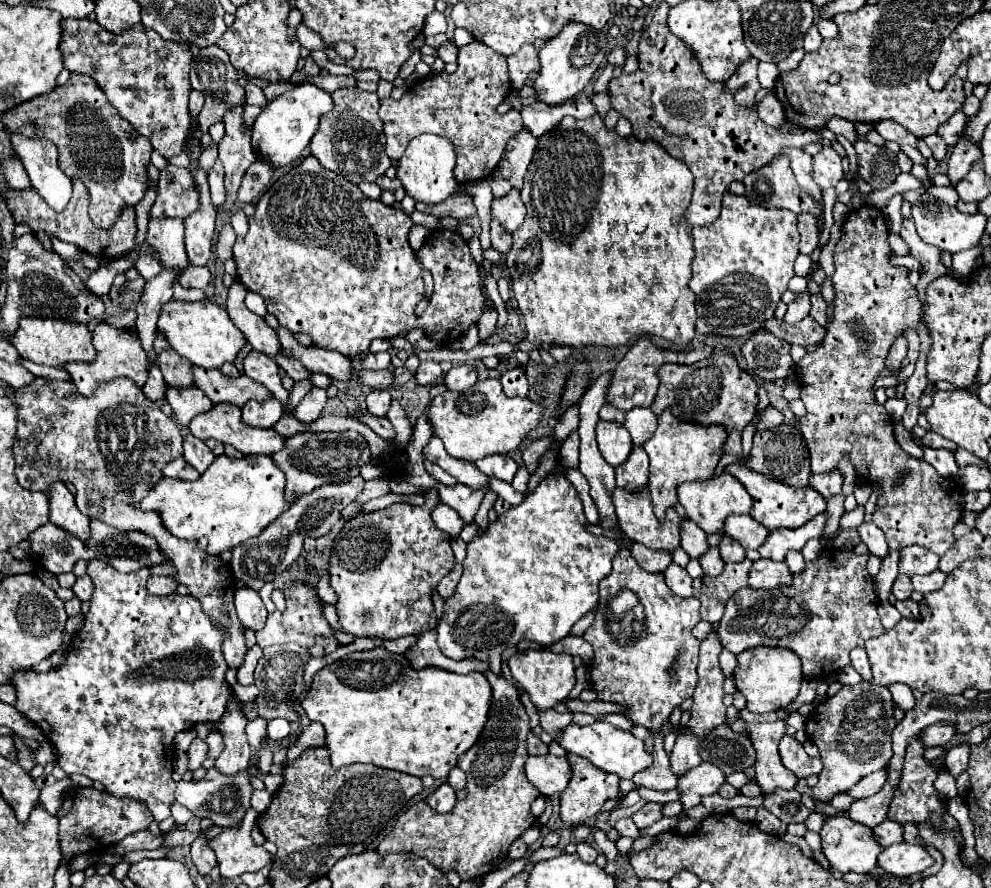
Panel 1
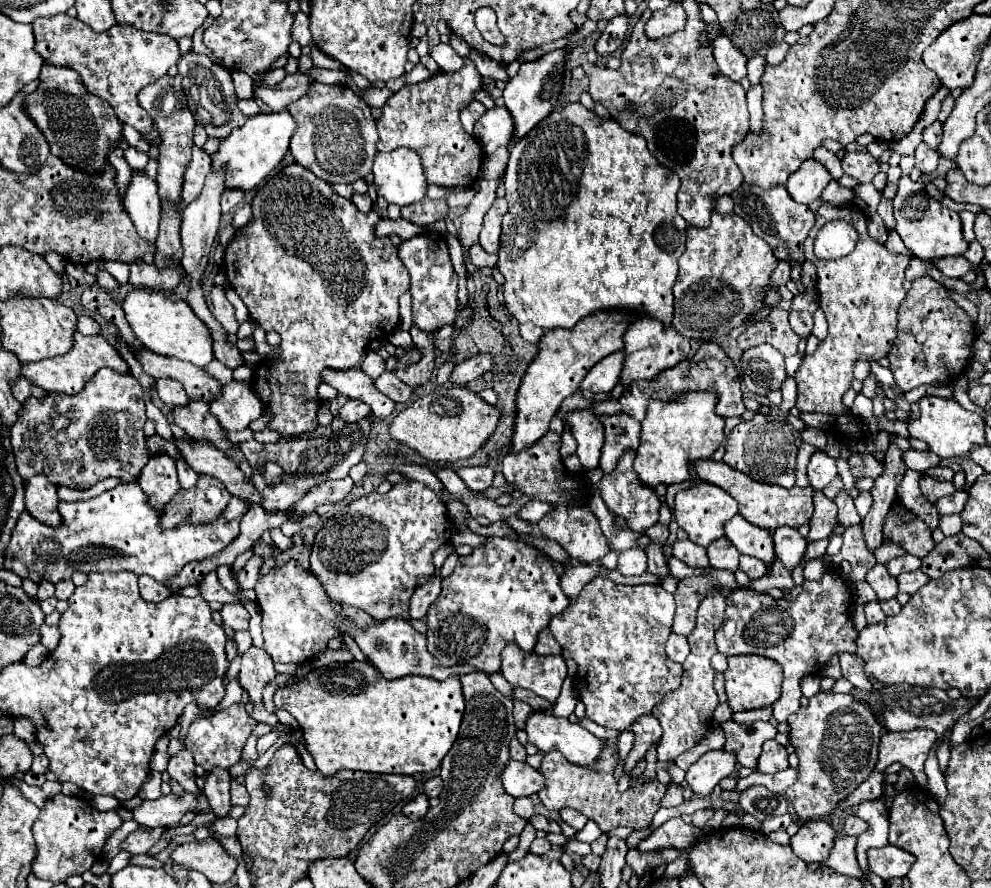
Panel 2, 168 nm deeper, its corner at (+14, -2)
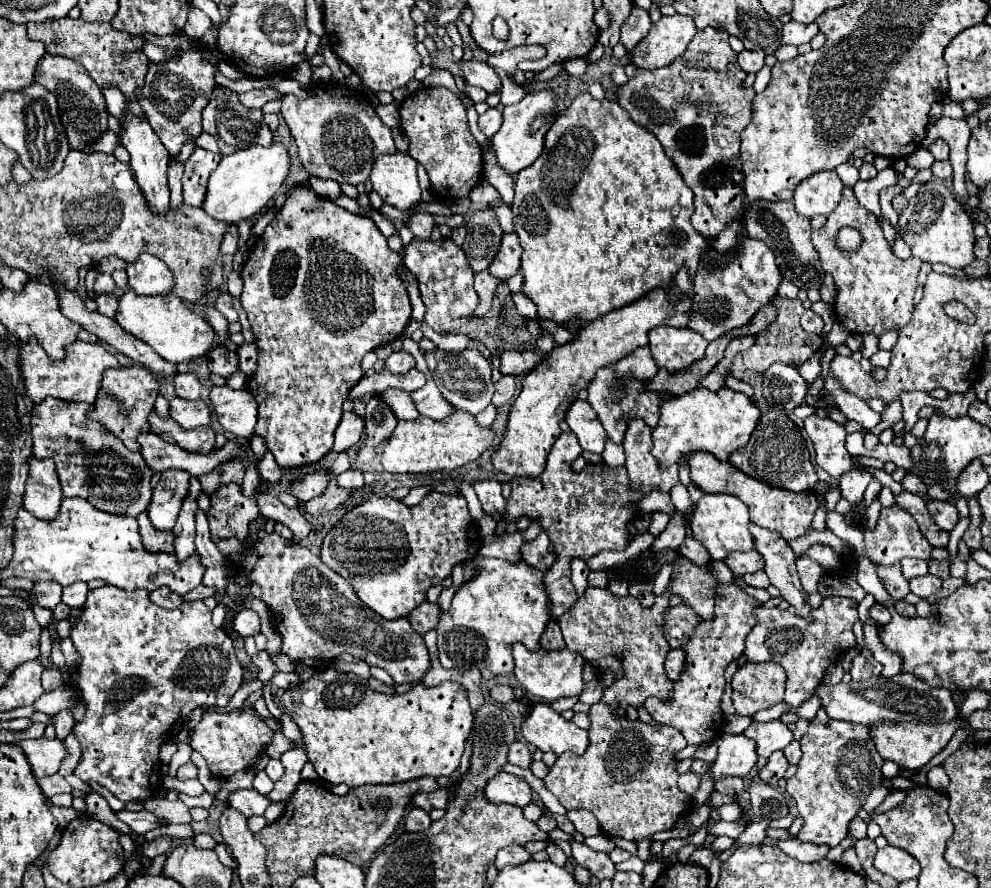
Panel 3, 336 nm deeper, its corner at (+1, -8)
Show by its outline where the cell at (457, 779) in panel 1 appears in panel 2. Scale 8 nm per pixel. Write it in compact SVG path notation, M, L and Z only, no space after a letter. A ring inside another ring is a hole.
M433 776L433 778L429 778L427 782L425 782L425 794L429 794L431 798L437 798L439 794L441 794L441 788L443 788L443 780L441 780L441 776Z

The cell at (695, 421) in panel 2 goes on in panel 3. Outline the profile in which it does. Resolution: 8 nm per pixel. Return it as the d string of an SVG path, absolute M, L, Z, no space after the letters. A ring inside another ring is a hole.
M698 388L682 396L676 396L674 400L662 402L660 422L652 430L652 454L660 460L662 468L680 462L682 456L690 456L696 450L710 452L722 462L726 462L734 450L742 448L748 442L758 420L760 408L750 396L734 392L730 388L720 388L716 392L708 388Z

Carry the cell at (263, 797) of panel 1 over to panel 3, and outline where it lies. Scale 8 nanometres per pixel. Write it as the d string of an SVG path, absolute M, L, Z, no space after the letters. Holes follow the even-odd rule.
M234 790L228 796L228 806L244 814L246 818L262 816L264 810L270 806L270 798L256 790Z

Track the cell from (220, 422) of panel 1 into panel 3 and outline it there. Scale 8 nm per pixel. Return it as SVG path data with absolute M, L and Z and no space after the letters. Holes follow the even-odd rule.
M174 398L170 402L170 418L174 418L182 428L196 428L196 426L208 426L210 424L210 408L202 400L184 400Z

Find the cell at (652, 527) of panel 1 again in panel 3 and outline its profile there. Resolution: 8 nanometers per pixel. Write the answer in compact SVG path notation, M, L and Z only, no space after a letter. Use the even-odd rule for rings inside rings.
M634 418L624 434L622 446L626 452L626 470L634 490L650 494L654 488L670 492L678 484L678 466L660 468L652 456L652 428L642 418Z

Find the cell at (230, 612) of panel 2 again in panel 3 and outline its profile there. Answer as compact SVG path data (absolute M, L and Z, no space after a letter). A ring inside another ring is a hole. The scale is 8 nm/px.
M242 610L234 618L234 630L246 638L246 636L256 636L260 632L260 618L254 610Z

